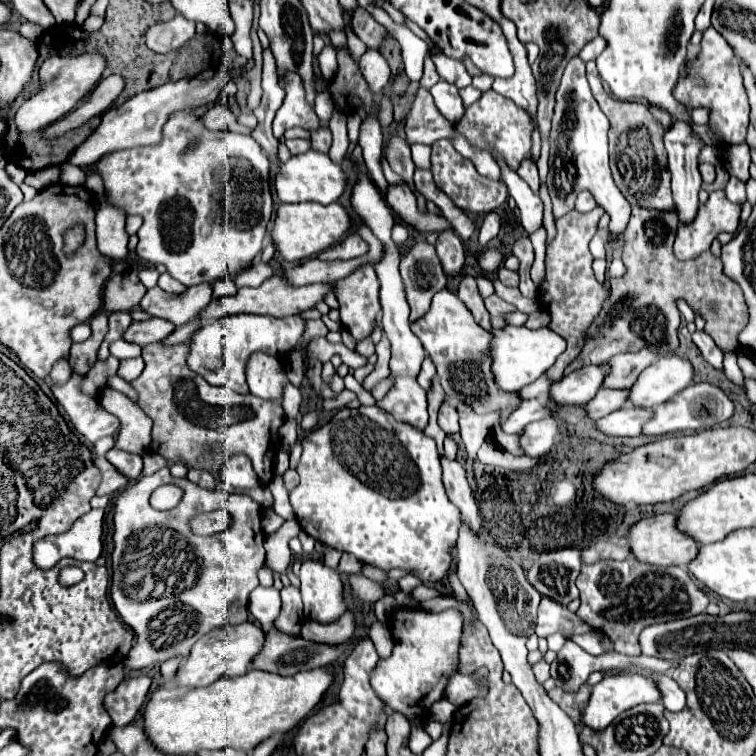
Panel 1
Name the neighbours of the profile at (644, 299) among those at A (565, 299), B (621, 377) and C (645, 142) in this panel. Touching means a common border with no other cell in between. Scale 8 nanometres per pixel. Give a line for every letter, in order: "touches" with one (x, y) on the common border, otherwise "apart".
A: touches (597, 316)
B: touches (629, 352)
C: touches (652, 208)

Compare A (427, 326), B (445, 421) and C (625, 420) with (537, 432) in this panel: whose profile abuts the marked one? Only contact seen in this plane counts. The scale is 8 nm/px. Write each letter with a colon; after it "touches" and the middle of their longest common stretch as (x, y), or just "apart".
A: touches (520, 444)
B: apart
C: apart

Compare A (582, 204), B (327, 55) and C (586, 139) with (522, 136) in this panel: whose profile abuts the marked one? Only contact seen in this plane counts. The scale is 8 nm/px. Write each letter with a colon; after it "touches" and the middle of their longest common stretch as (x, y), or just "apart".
A: apart
B: apart
C: apart

